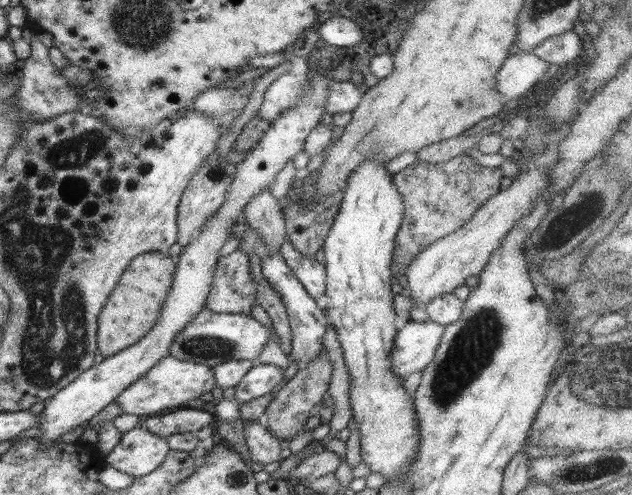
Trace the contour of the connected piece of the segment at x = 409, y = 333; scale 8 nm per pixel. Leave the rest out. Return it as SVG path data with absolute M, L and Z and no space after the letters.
M410 320L404 325L394 338L390 360L394 375L404 382L413 373L426 369L435 358L444 333L444 326L429 320Z

